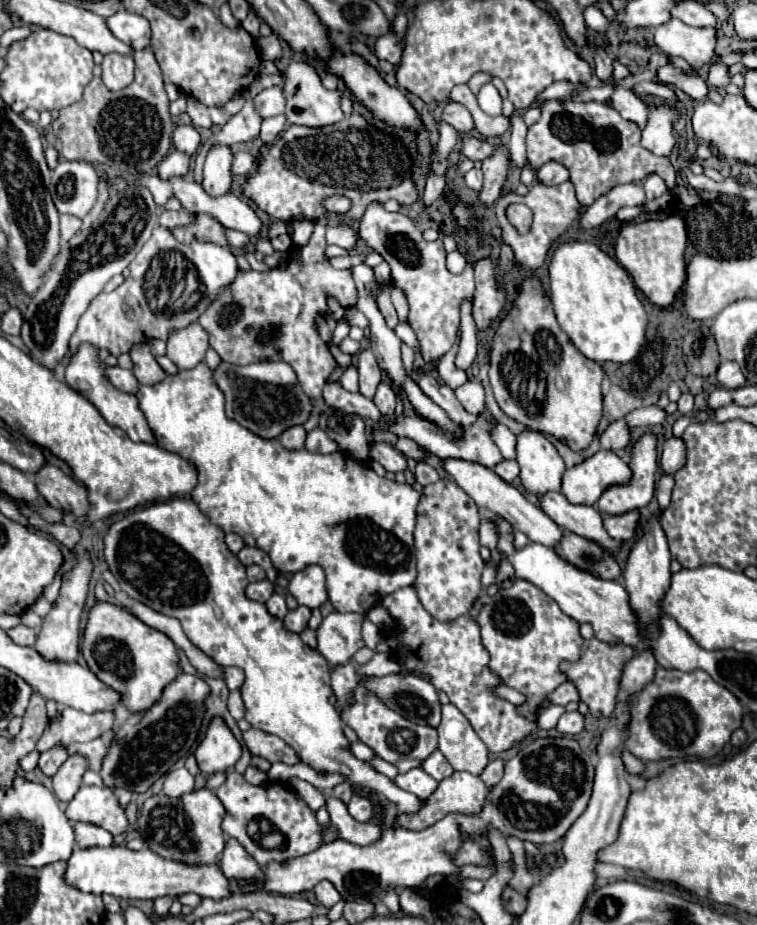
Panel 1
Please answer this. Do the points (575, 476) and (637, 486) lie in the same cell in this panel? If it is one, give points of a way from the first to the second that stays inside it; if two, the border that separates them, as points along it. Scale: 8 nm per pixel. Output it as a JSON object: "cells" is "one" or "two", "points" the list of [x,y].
{"cells":"two","points":[[595,506],[596,501],[600,499],[602,493],[610,485],[627,483],[630,480],[631,471],[628,464]]}

